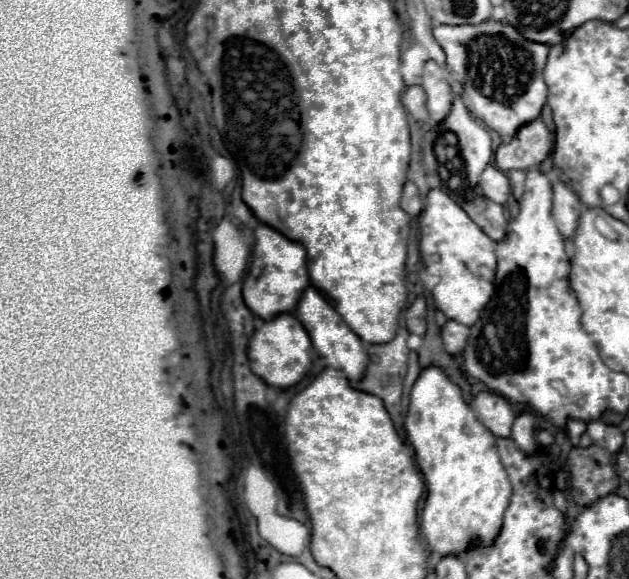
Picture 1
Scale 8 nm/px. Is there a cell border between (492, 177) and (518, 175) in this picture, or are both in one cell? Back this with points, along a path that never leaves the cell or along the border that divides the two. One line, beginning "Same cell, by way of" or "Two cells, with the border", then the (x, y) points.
Two cells, with the border (507, 173), (507, 176), (509, 177), (512, 186), (511, 198)

